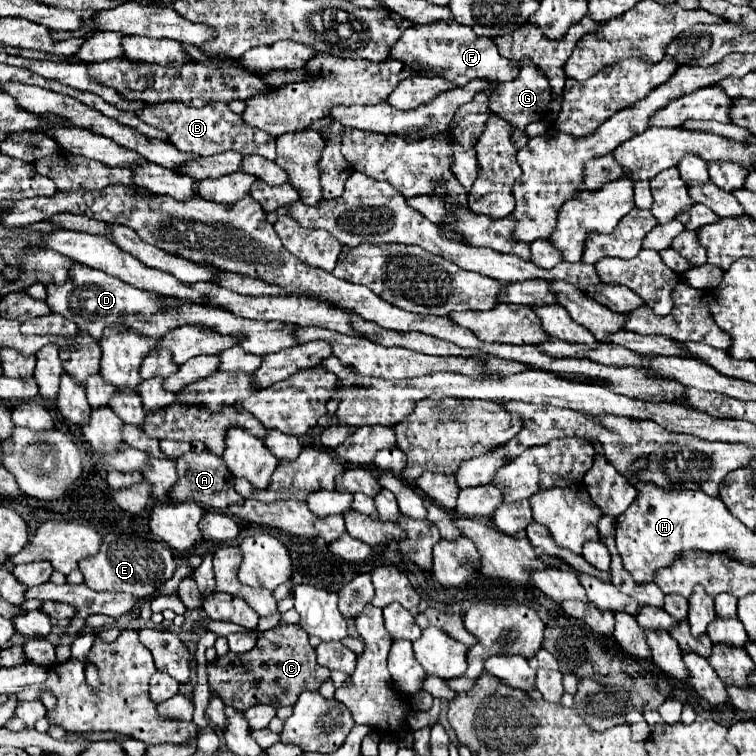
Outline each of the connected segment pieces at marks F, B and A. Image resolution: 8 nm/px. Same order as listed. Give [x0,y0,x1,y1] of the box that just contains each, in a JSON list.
[[392,22,520,86],[140,102,276,160],[170,450,244,512]]

